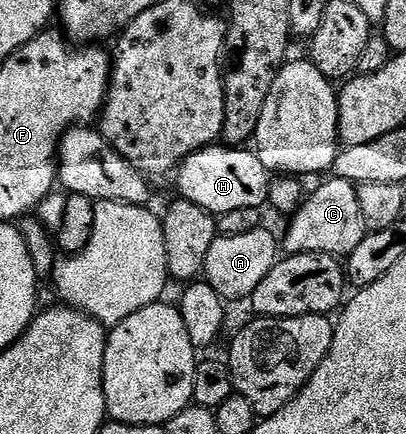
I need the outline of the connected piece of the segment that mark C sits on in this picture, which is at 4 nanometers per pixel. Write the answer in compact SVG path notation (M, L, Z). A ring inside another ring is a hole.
M329 178L326 184L319 185L314 192L312 189L306 195L301 208L293 213L288 224L285 240L283 236L283 248L288 255L326 252L338 258L348 258L351 250L363 242L367 231L363 210L359 206L357 184L350 180Z

